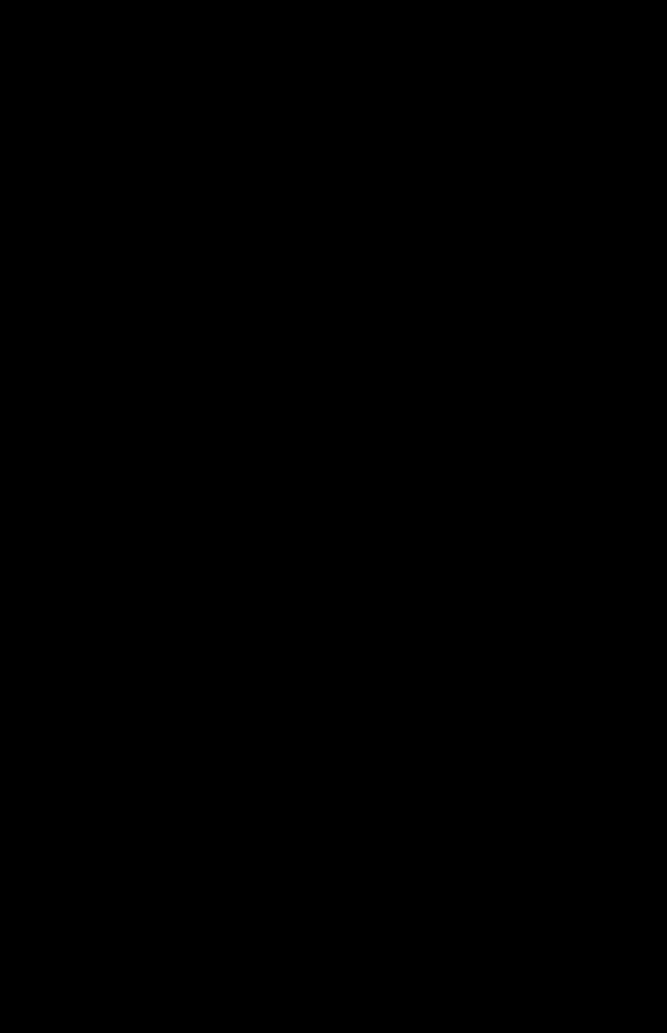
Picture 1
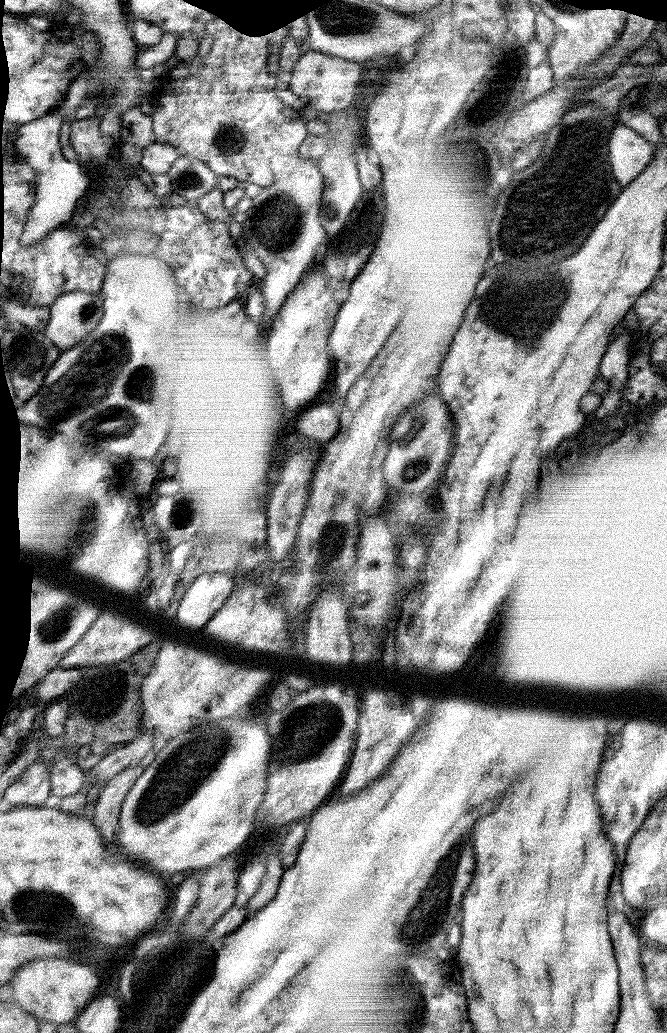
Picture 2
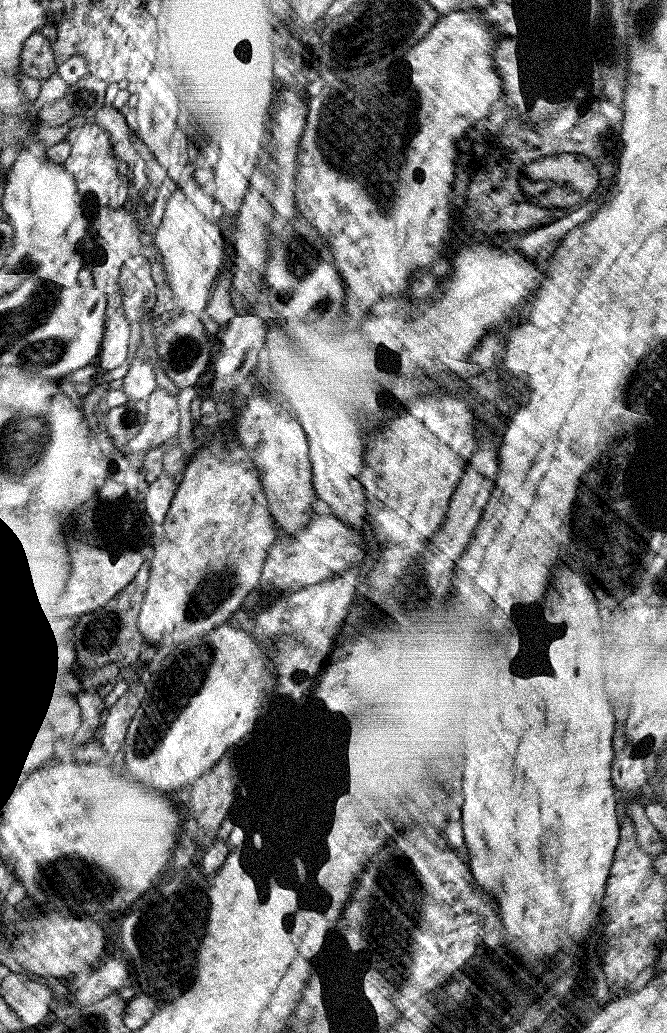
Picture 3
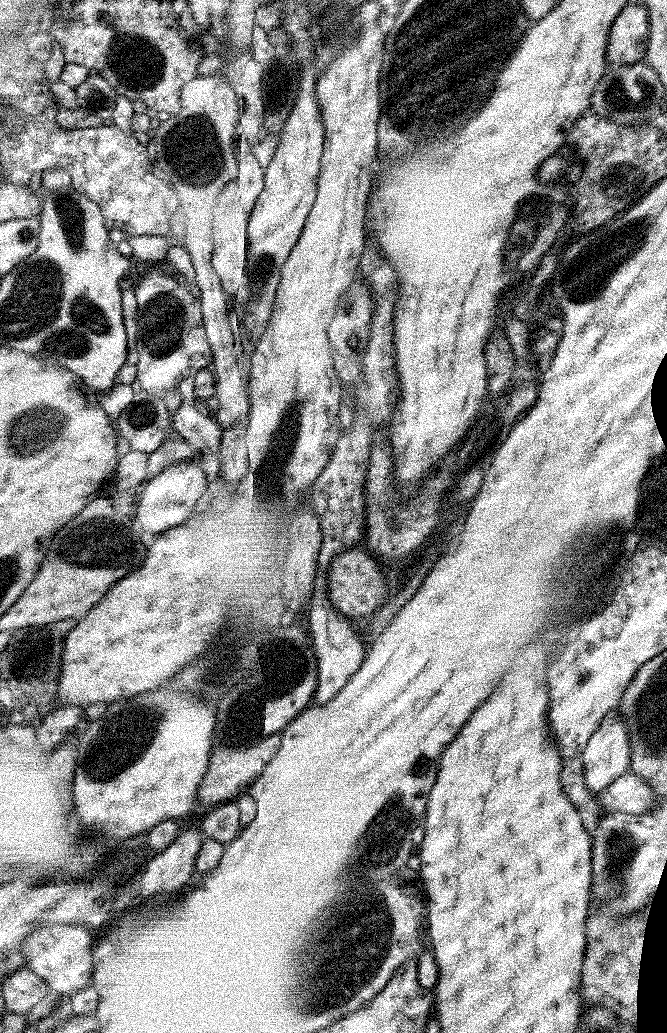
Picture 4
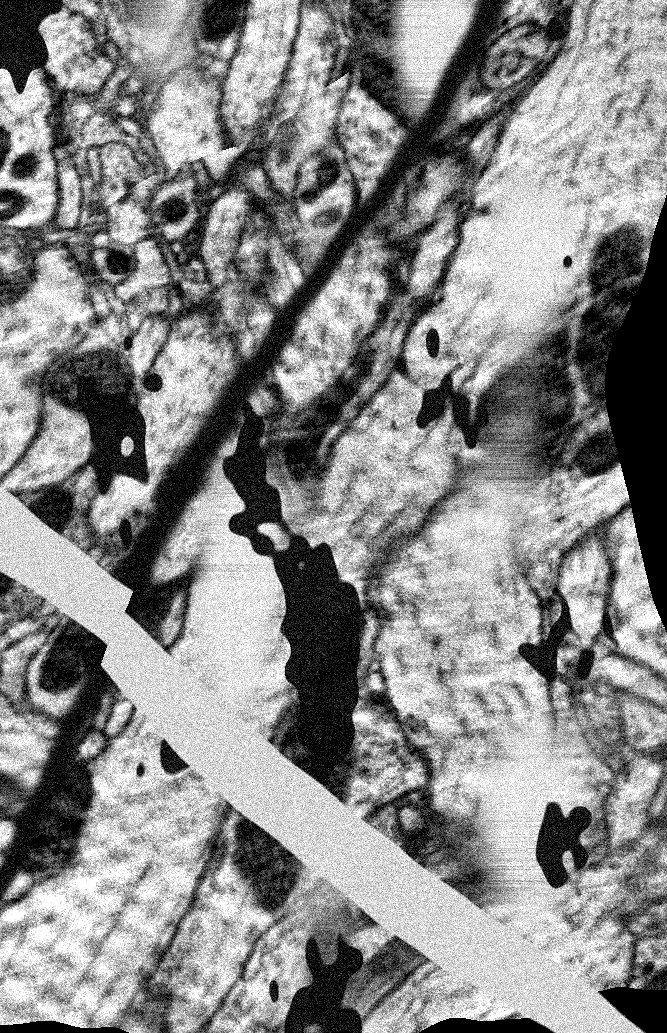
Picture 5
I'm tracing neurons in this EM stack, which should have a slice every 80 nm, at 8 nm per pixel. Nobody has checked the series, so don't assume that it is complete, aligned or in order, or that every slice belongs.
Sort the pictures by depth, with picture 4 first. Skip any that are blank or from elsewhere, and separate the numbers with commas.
4, 2, 5, 3

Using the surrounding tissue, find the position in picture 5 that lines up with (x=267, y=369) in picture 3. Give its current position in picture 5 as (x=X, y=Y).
(x=253, y=238)

